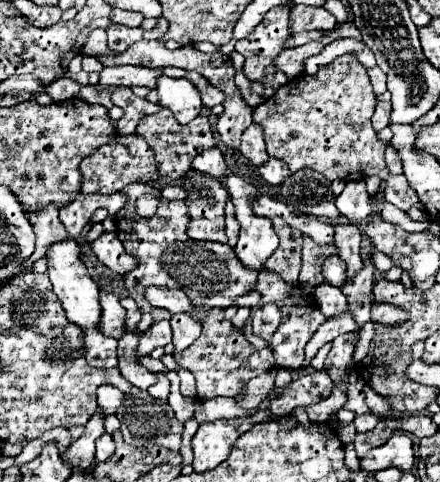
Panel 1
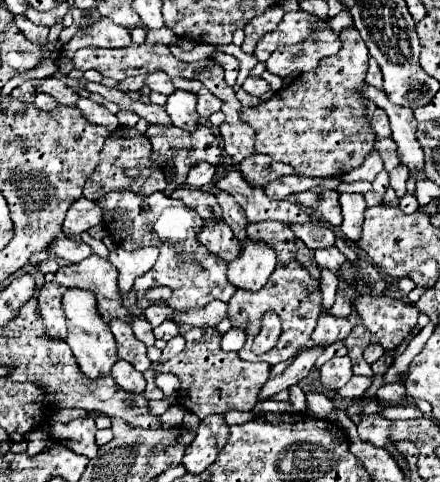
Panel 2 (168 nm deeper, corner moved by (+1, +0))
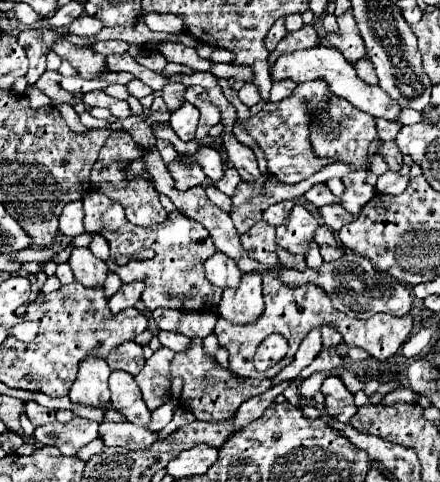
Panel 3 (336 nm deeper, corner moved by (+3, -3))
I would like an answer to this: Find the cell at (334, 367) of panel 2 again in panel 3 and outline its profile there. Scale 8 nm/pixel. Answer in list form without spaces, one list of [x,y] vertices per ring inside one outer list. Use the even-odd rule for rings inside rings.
[[[329,375],[321,385],[321,393],[325,395],[325,407],[327,407],[329,415],[337,417],[343,423],[345,423],[345,419],[351,421],[351,415],[355,415],[357,407],[353,405],[353,395],[349,393],[349,389],[341,381],[341,377]]]

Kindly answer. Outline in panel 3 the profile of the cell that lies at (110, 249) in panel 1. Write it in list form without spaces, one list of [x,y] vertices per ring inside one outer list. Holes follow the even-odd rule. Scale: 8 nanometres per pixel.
[[[141,281],[123,283],[123,287],[121,287],[113,297],[109,297],[109,309],[111,309],[113,313],[119,313],[119,311],[123,311],[123,309],[135,307],[135,303],[139,301],[143,289],[145,289],[145,285],[143,285]]]

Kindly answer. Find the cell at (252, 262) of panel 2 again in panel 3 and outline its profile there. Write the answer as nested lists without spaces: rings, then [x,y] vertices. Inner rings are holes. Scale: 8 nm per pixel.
[[[251,271],[241,277],[237,289],[225,289],[217,307],[219,315],[233,323],[249,323],[257,319],[263,313],[261,279],[261,273]]]

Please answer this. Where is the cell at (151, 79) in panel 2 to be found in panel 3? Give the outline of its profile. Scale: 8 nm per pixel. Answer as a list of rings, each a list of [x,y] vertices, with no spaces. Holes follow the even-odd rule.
[[[167,83],[167,85],[163,87],[163,99],[167,101],[169,111],[175,111],[175,109],[185,101],[183,89],[185,89],[185,87],[183,87],[181,83]]]

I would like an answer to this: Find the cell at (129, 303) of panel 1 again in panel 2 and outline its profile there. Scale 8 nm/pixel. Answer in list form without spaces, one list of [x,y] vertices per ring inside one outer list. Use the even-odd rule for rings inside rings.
[[[135,318],[133,320],[133,332],[135,336],[145,344],[145,346],[153,346],[155,344],[155,336],[153,336],[153,328],[147,320],[143,318]]]

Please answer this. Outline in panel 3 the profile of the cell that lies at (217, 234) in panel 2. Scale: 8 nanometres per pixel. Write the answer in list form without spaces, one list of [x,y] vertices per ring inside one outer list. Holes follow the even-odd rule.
[[[213,253],[207,261],[205,261],[205,273],[207,273],[207,279],[225,289],[225,287],[235,287],[239,285],[239,277],[243,275],[239,271],[239,267],[235,265],[235,261],[223,253]]]

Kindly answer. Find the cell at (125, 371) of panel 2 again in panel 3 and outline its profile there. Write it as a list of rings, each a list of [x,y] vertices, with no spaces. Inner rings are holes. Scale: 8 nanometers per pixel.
[[[113,371],[109,377],[109,391],[113,409],[123,413],[129,423],[147,425],[151,421],[151,411],[147,409],[133,375],[123,371]]]

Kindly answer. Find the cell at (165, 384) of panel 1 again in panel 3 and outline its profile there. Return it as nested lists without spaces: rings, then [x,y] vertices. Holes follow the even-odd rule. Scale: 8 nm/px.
[[[161,347],[159,351],[153,353],[151,359],[147,359],[145,367],[135,377],[137,385],[141,387],[143,401],[151,411],[163,405],[165,401],[169,401],[171,381],[167,381],[167,365],[171,363],[171,357],[173,357],[173,351],[167,347]]]

